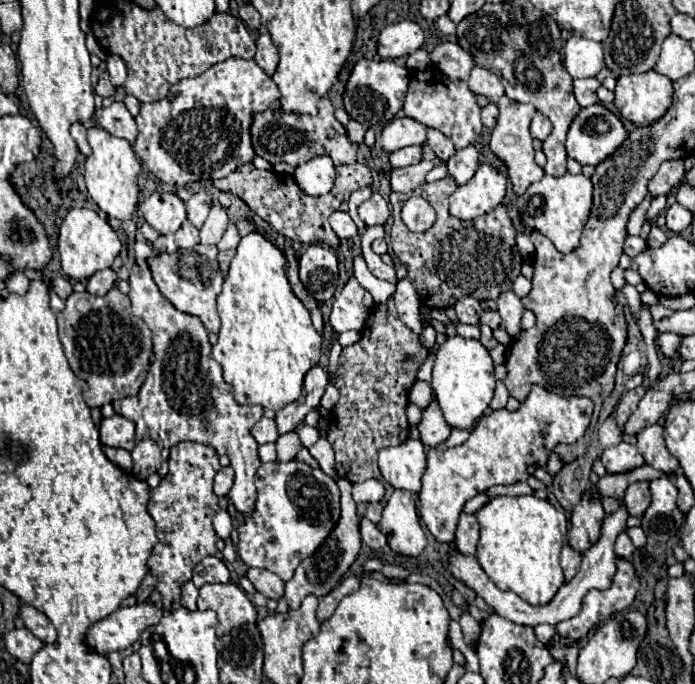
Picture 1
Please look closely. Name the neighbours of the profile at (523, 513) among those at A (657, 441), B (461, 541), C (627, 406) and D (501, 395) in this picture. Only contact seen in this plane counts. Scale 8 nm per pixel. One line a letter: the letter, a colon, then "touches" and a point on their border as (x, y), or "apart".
A: apart
B: touches (478, 533)
C: apart
D: apart

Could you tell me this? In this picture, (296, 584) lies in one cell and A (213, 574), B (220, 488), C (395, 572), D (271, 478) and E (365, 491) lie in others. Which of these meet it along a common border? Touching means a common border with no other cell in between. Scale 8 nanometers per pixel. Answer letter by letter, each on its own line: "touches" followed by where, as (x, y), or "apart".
A: apart
B: apart
C: apart
D: touches (328, 535)
E: touches (352, 497)

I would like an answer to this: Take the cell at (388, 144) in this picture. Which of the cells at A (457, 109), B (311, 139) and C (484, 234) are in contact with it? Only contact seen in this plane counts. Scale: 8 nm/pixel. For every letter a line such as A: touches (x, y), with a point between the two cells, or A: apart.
A: touches (417, 121)
B: apart
C: apart

